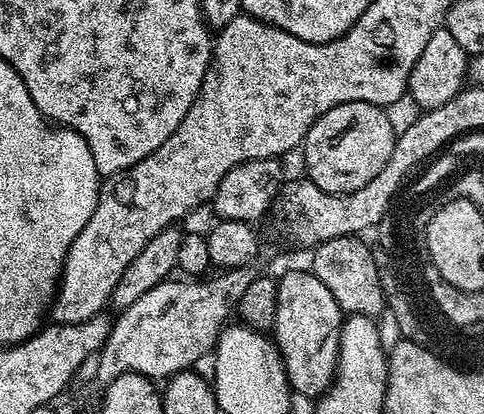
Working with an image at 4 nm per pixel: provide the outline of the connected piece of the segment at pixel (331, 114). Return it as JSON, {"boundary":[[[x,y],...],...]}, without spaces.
{"boundary":[[[348,102],[331,108],[307,132],[303,143],[305,150],[305,170],[308,181],[314,182],[321,190],[329,194],[350,194],[356,190],[376,183],[379,172],[383,172],[383,164],[391,160],[391,152],[395,135],[391,123],[387,121],[384,109],[372,106],[369,102]]]}

